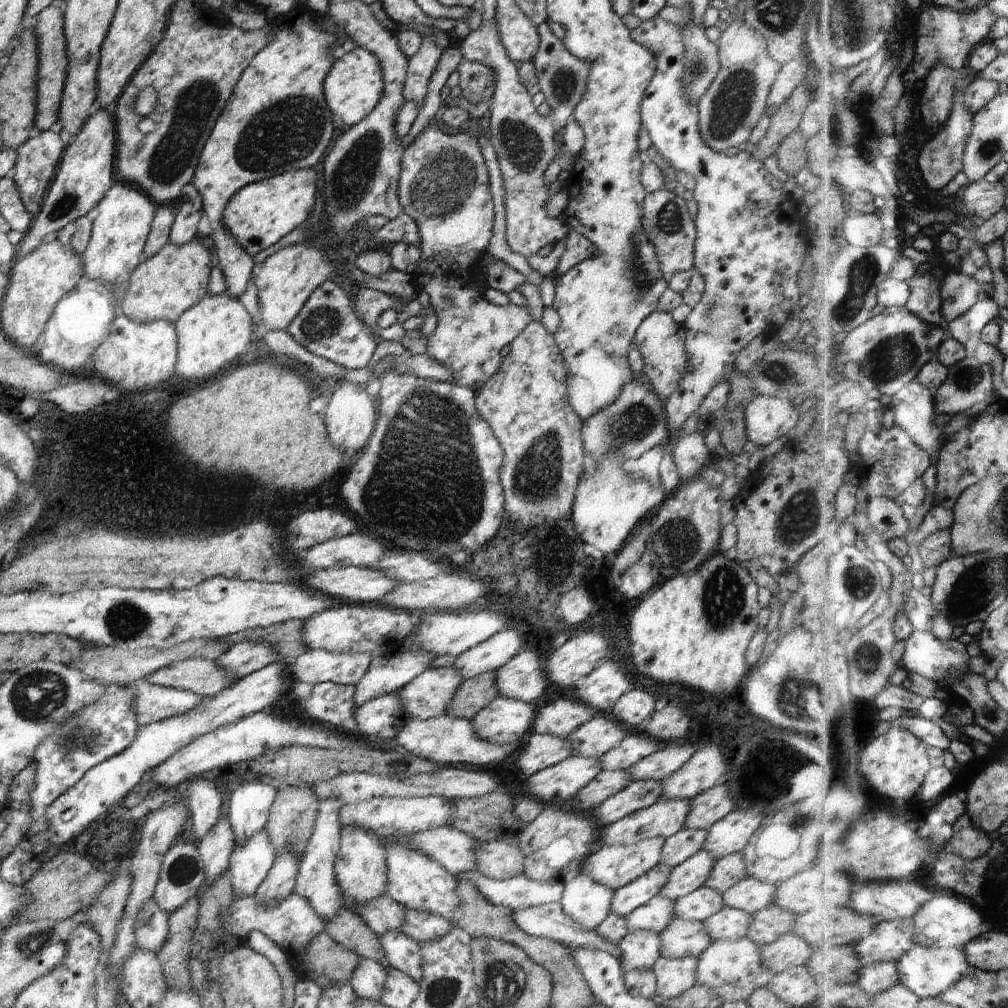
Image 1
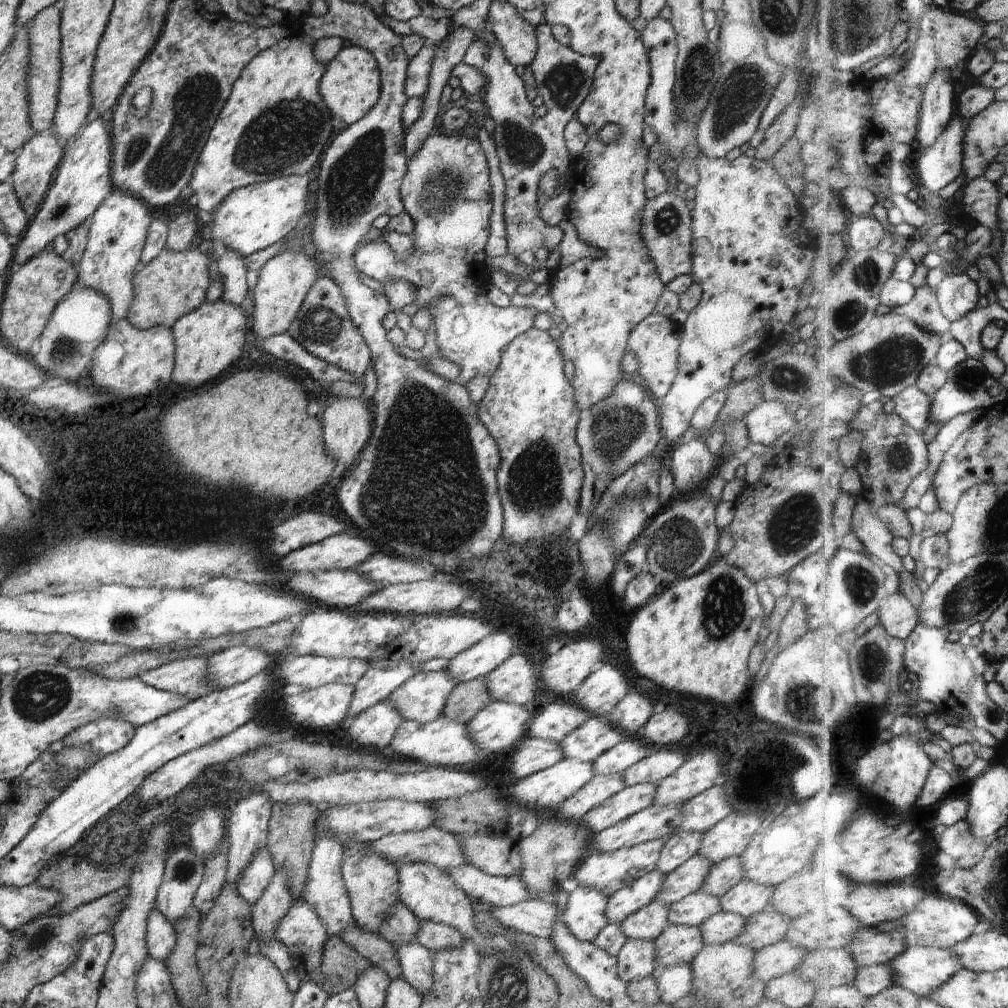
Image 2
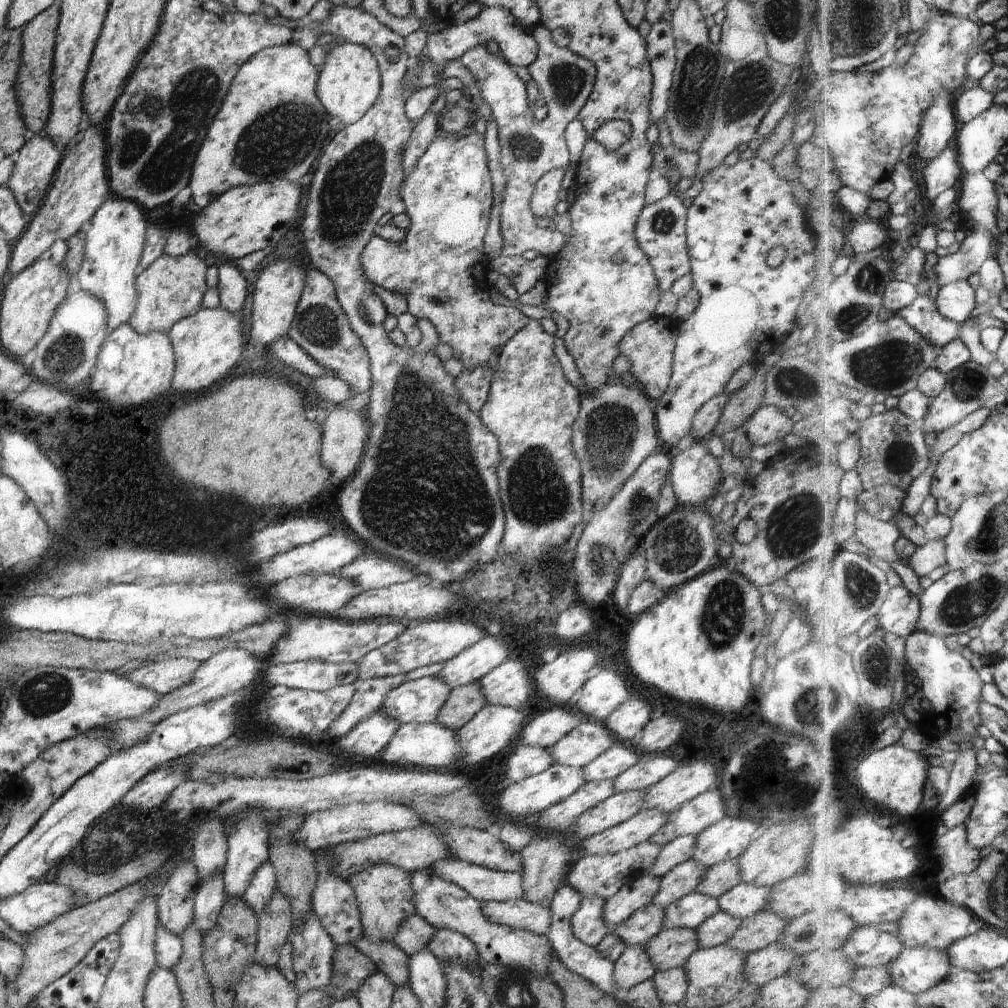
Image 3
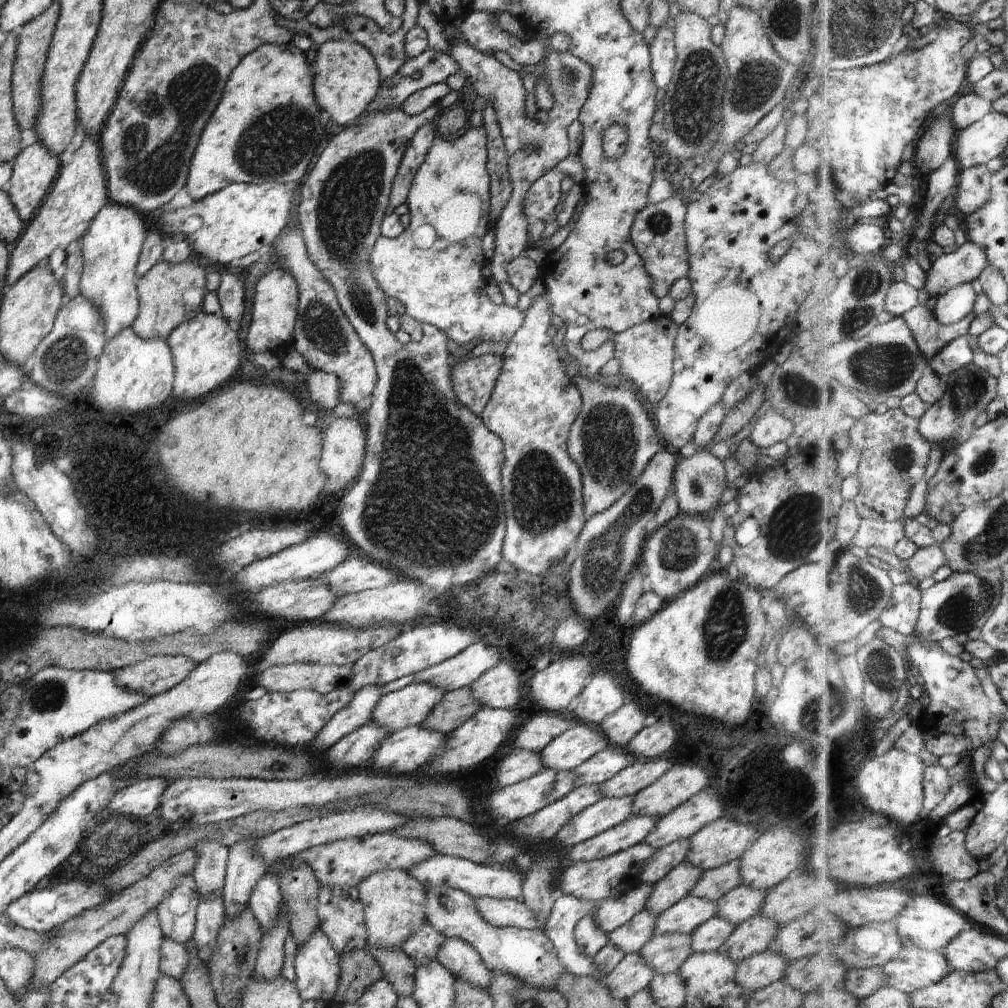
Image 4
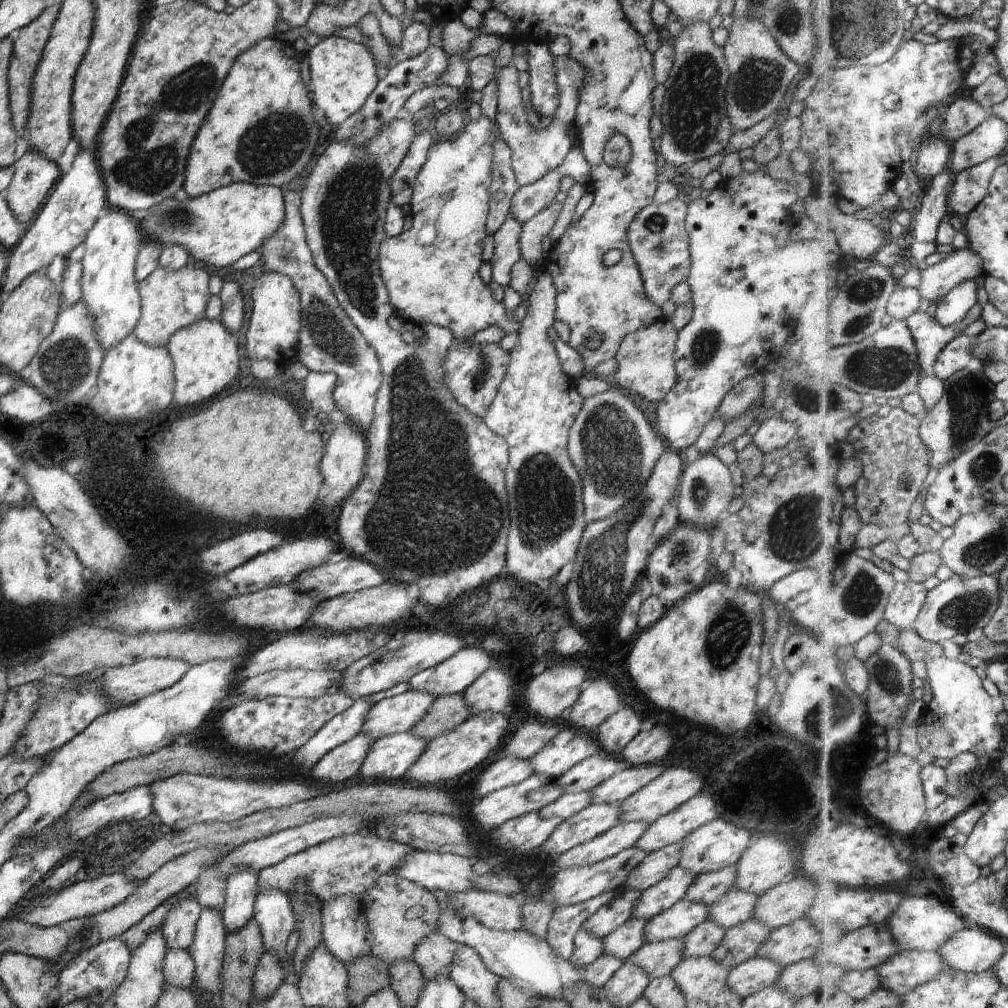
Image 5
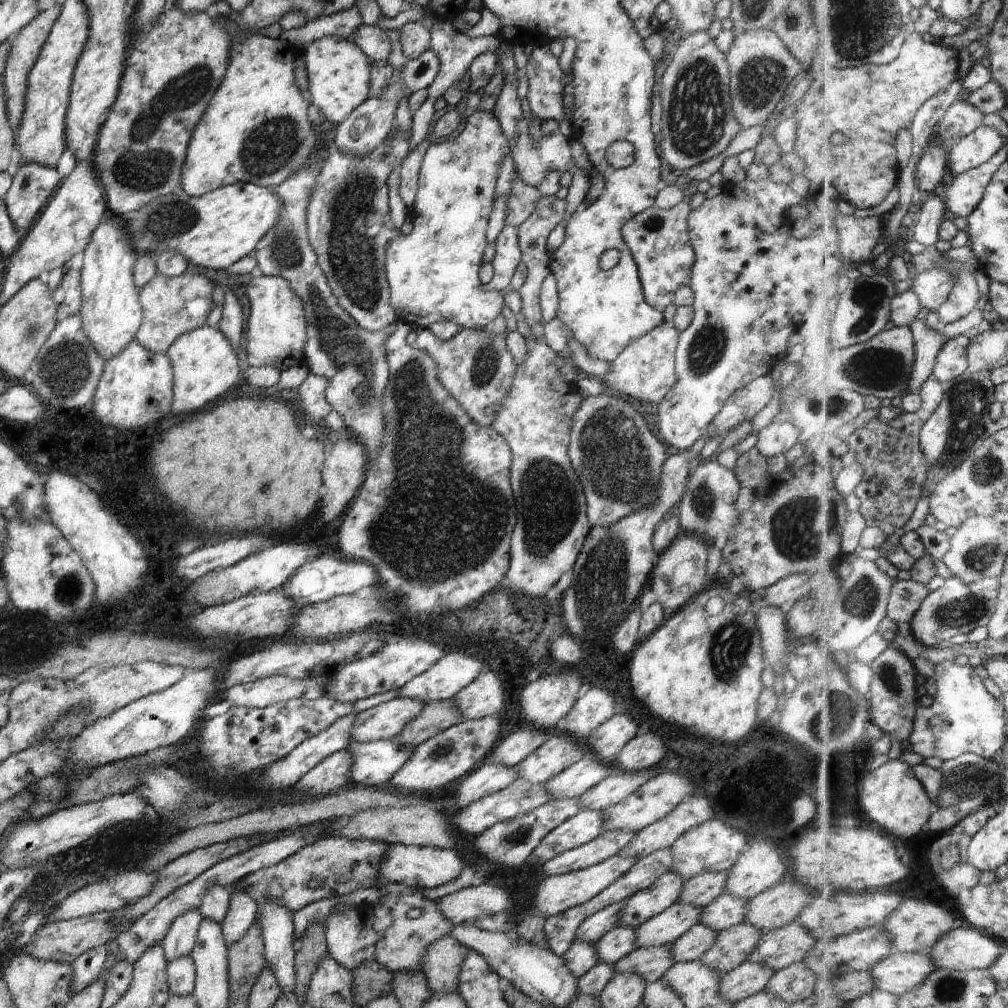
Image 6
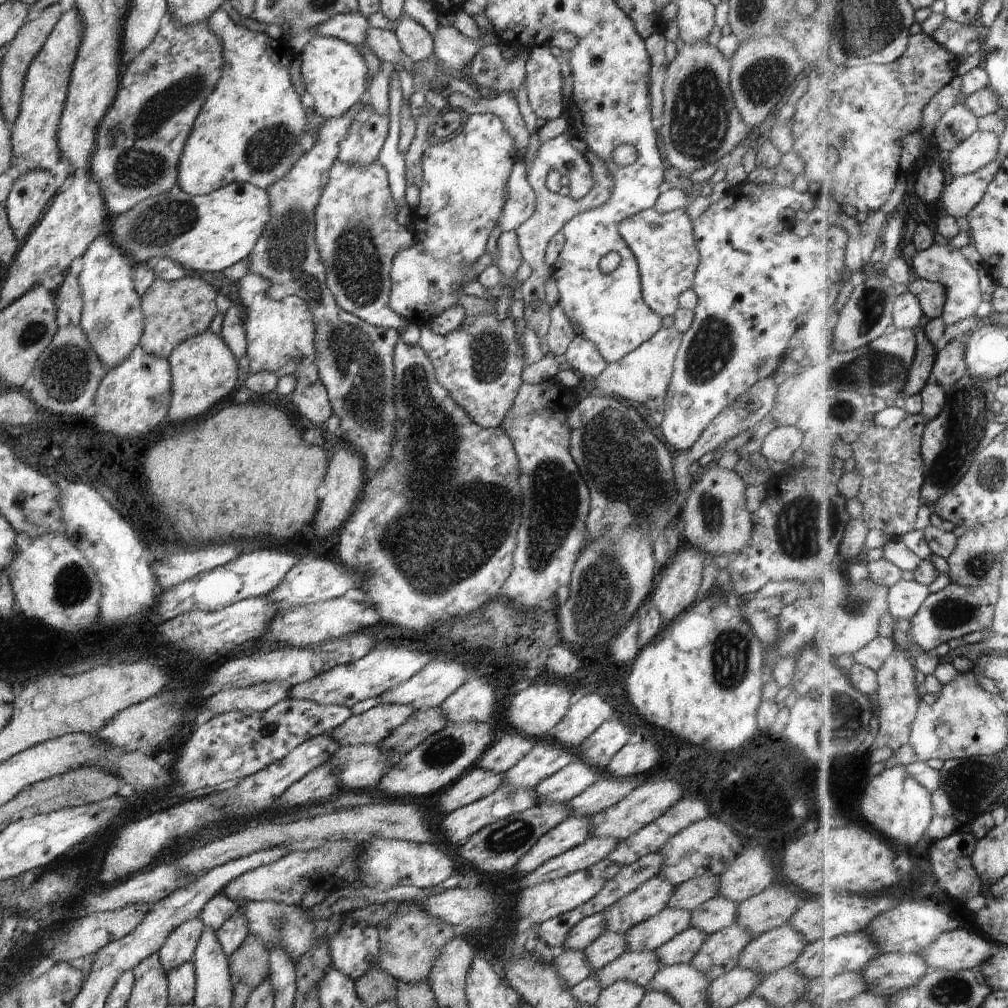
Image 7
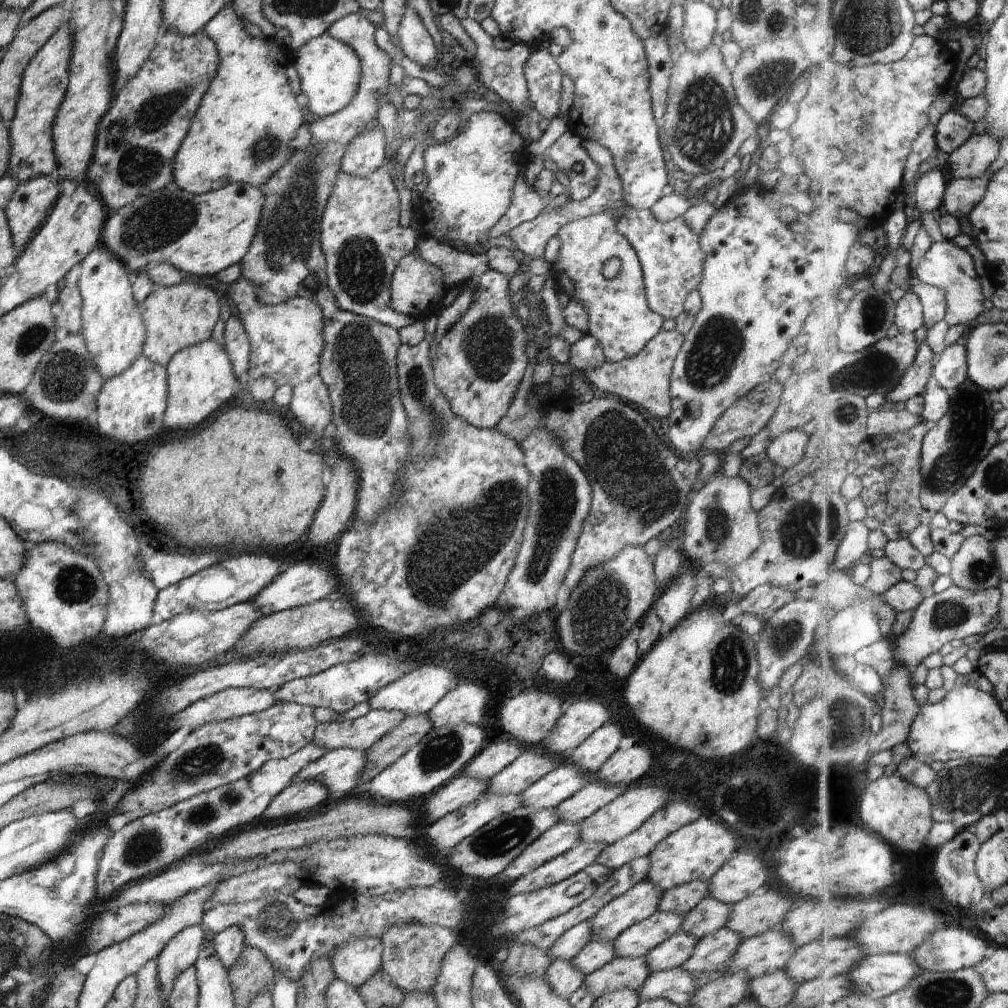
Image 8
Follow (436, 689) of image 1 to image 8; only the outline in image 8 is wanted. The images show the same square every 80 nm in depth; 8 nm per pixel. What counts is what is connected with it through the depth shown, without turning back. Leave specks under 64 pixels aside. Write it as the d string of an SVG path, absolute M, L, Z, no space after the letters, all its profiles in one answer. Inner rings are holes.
M369 710L363 717L341 723L318 723L312 742L326 752L334 749L366 751L405 719L402 711Z

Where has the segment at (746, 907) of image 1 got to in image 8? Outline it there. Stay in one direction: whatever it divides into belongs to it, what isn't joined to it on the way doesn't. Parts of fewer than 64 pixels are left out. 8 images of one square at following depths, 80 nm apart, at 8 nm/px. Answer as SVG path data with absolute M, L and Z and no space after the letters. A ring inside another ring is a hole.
M712 897L702 899L690 912L682 915L679 931L701 939L722 928L729 917L732 904L727 905Z

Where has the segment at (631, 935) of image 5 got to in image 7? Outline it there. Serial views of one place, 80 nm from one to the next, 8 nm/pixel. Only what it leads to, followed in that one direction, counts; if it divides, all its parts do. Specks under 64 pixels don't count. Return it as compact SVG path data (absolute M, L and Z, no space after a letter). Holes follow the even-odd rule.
M602 933L584 950L584 956L592 972L616 960L625 950L625 940L616 933Z

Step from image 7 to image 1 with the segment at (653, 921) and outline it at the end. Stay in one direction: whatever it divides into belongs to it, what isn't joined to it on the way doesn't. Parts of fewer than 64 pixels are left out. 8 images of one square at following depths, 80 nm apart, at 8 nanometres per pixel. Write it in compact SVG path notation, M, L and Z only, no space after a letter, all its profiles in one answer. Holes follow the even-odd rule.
M704 884L694 892L675 900L673 911L679 919L703 923L724 906L723 896Z

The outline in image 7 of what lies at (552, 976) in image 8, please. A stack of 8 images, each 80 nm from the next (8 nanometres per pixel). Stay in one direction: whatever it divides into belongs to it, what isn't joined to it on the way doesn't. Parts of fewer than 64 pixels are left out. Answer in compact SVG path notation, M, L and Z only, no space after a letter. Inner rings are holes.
M564 950L553 965L557 968L557 977L568 987L580 984L592 974L583 951Z

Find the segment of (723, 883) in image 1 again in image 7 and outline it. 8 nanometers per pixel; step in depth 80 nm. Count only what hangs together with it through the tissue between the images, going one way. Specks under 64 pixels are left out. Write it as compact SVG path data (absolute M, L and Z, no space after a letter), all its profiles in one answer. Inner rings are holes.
M712 875L690 879L673 888L667 906L671 909L693 911L702 903L718 896L718 885L719 878Z

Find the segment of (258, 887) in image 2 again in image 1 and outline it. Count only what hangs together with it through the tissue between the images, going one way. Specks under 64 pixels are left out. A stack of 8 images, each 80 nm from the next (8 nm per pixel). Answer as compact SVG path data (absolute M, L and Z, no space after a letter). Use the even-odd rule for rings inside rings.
M262 829L241 845L234 844L229 858L229 875L238 897L252 897L272 868L275 850Z

